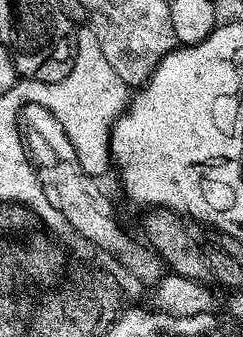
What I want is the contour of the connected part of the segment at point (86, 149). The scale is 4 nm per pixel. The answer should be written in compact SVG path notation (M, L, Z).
M83 24L74 33L74 60L69 75L59 82L47 83L38 80L18 79L19 105L43 106L49 113L55 114L63 126L64 133L75 147L79 164L89 176L101 178L111 166L109 140L114 122L128 107L131 92L129 86L119 78L111 67L111 62L104 57L100 49L98 35L92 27Z

